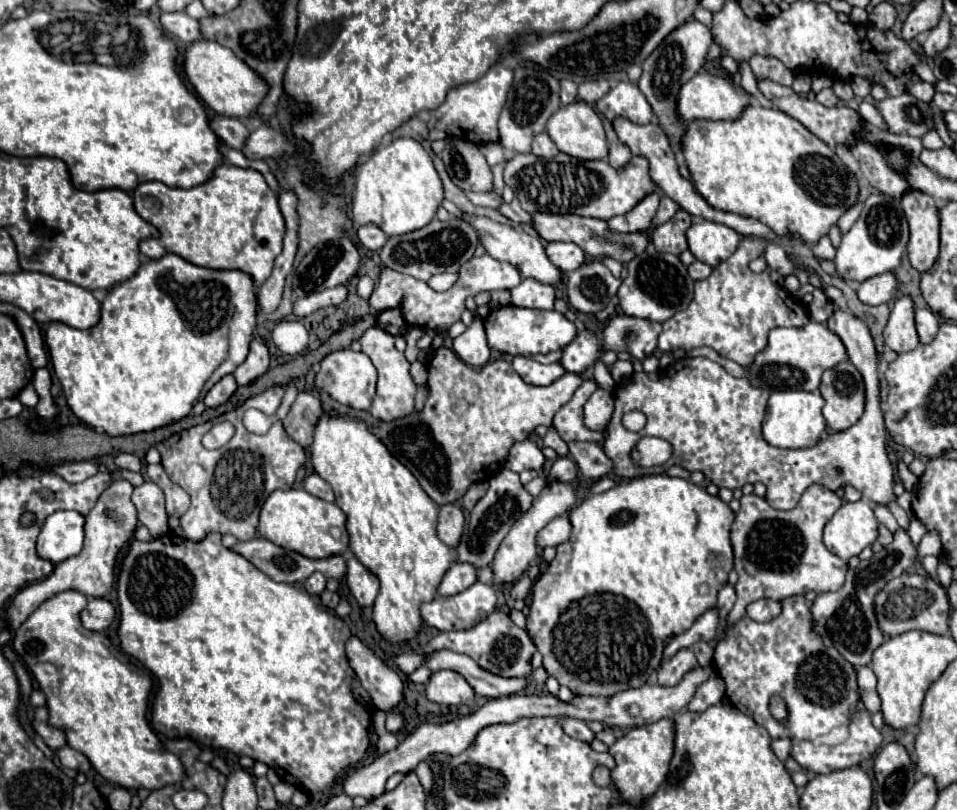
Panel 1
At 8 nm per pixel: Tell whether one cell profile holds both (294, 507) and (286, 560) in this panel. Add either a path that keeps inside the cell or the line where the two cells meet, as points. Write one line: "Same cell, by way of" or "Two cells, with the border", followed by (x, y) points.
Two cells, with the border (262, 536), (288, 551), (296, 551), (296, 553), (308, 557), (308, 559), (315, 559)

